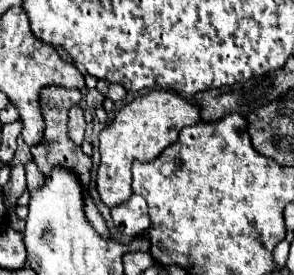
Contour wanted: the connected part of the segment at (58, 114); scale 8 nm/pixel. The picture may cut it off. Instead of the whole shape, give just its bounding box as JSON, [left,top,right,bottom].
[30,86,92,188]

